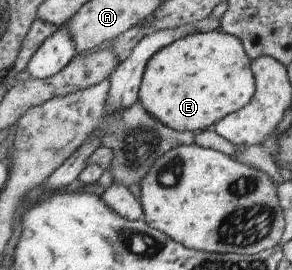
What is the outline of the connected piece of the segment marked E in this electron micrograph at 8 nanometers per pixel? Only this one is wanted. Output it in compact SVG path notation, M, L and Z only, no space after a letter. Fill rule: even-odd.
M215 30L185 36L151 57L140 99L145 110L171 130L198 133L245 108L256 91L252 58L243 41L238 36Z

